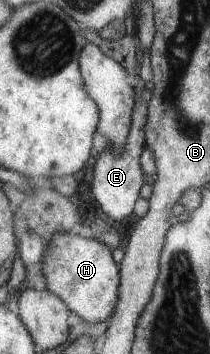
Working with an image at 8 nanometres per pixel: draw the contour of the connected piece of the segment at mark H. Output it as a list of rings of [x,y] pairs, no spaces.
[[[68,232],[53,233],[44,249],[38,272],[45,278],[46,291],[59,297],[70,312],[87,323],[99,323],[111,317],[117,305],[119,273],[111,253],[108,247],[94,238],[85,239]]]

